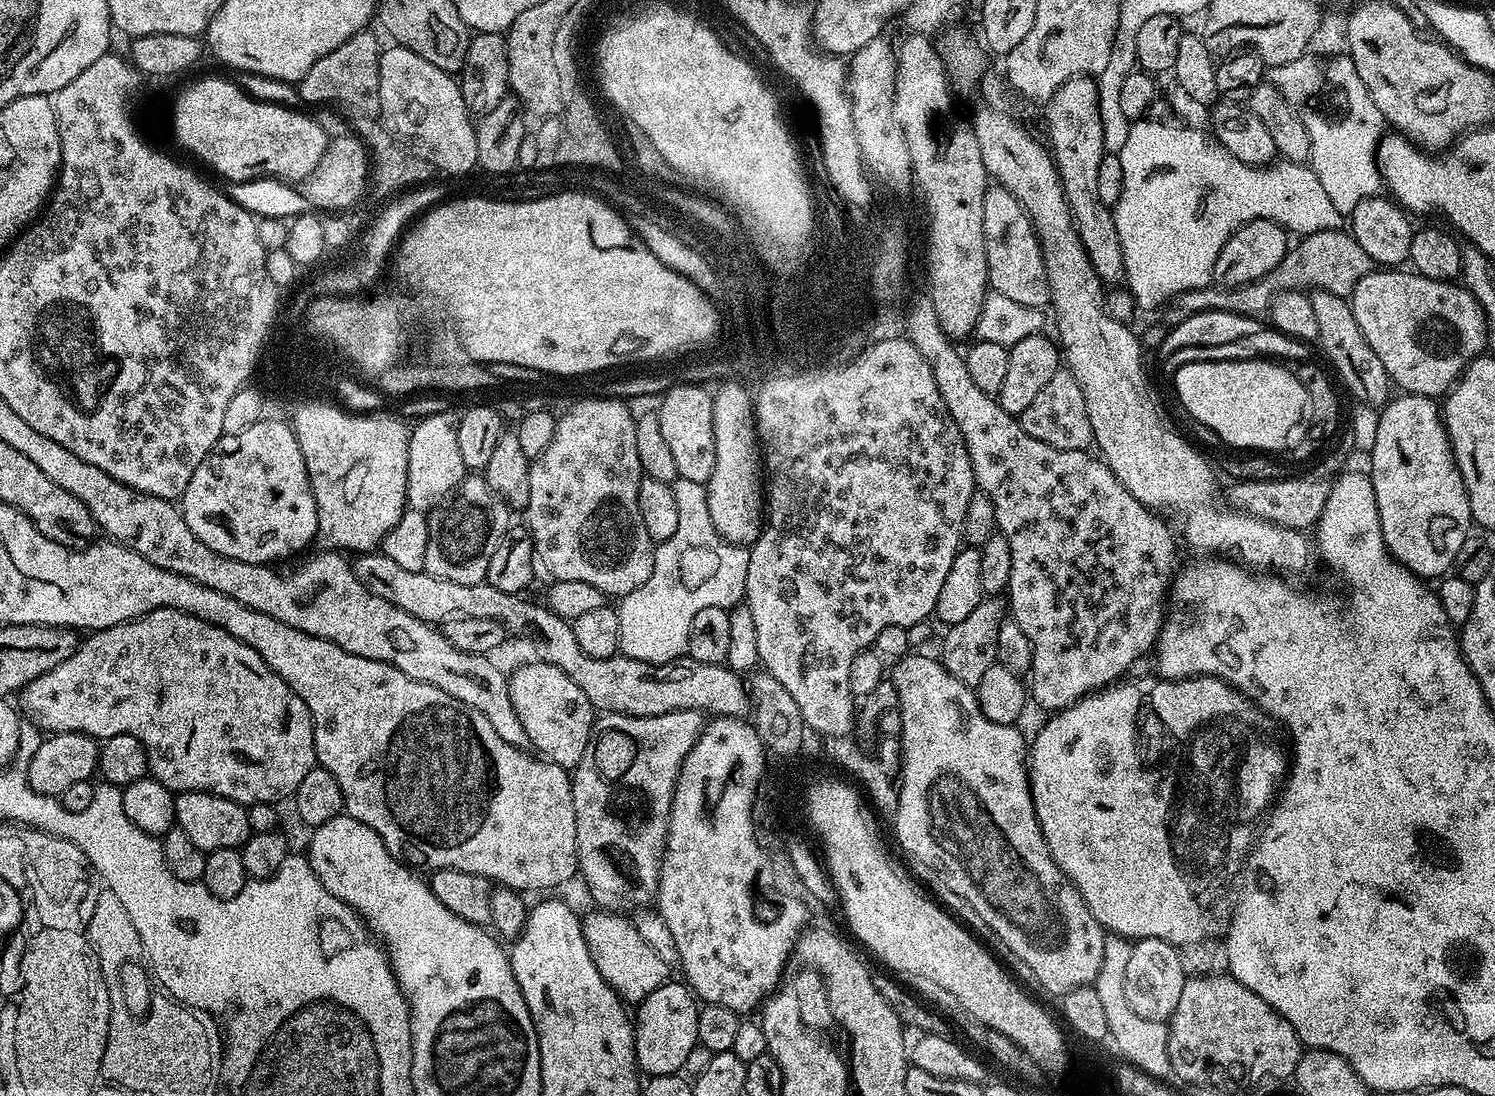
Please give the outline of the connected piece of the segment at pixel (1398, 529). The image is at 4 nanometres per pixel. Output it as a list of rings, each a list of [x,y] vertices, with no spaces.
[[[1400,394],[1400,397],[1389,399],[1388,403],[1379,409],[1378,415],[1380,421],[1378,422],[1378,434],[1374,438],[1374,446],[1370,453],[1372,459],[1372,468],[1370,467],[1370,475],[1372,478],[1372,485],[1374,486],[1374,498],[1378,502],[1378,518],[1382,526],[1382,538],[1386,542],[1388,552],[1394,560],[1400,563],[1404,568],[1410,569],[1414,575],[1421,578],[1429,578],[1428,576],[1436,576],[1440,578],[1451,569],[1454,562],[1454,554],[1458,554],[1462,542],[1470,534],[1468,527],[1473,527],[1474,521],[1470,514],[1470,502],[1468,495],[1464,489],[1462,482],[1462,474],[1456,465],[1456,459],[1452,453],[1452,441],[1448,438],[1448,432],[1444,429],[1444,417],[1442,415],[1442,408],[1439,403],[1431,396],[1413,396],[1411,394]]]

